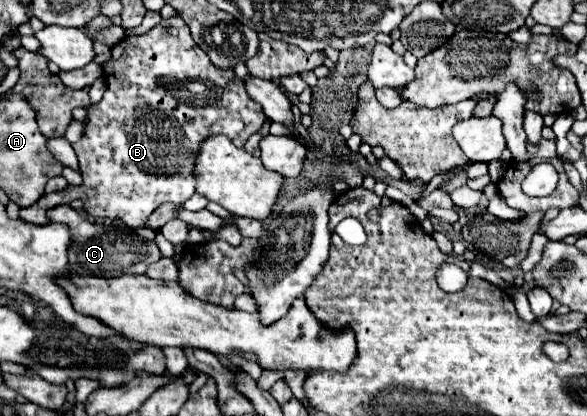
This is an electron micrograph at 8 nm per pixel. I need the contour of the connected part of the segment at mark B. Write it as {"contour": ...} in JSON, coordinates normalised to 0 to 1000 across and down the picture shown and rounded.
{"contour":[[[291,41],[291,46],[278,46],[267,65],[261,65],[254,79],[247,84],[223,84],[223,89],[213,89],[206,94],[199,108],[193,108],[189,118],[189,142],[175,156],[175,171],[179,171],[179,195],[182,195],[182,219],[175,228],[175,238],[162,252],[155,252],[148,262],[148,320],[141,334],[135,334],[131,344],[124,344],[124,358],[131,368],[131,382],[135,382],[135,411],[138,411],[138,425],[141,425],[141,440],[138,445],[114,445],[107,459],[94,459],[94,464],[80,464],[73,469],[60,493],[46,498],[46,502],[36,502],[32,522],[39,531],[49,531],[49,536],[60,536],[60,541],[77,541],[83,536],[83,522],[80,522],[80,507],[101,488],[121,488],[128,478],[138,478],[148,498],[148,507],[158,517],[158,522],[189,522],[189,526],[210,526],[213,541],[227,546],[227,550],[244,550],[254,517],[278,488],[291,483],[291,488],[315,488],[325,469],[329,469],[329,454],[332,454],[332,387],[336,387],[336,373],[339,373],[339,344],[346,344],[353,334],[353,325],[387,325],[397,349],[404,353],[414,353],[417,339],[424,334],[428,320],[441,315],[448,291],[451,291],[451,276],[448,276],[448,262],[441,257],[441,248],[434,248],[421,219],[417,219],[417,200],[397,175],[397,166],[373,166],[366,161],[353,132],[332,108],[325,79],[322,79],[322,65],[312,55],[312,46],[305,41]]]}

